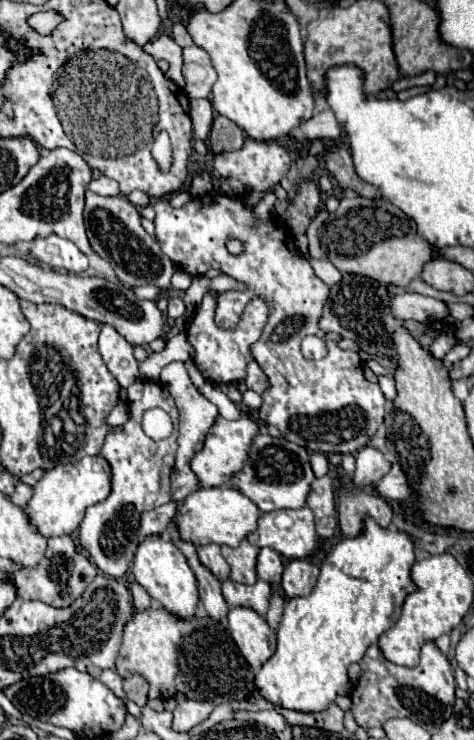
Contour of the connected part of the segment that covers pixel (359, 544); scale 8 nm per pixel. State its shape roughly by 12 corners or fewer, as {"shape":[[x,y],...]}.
{"shape":[[366,519],[286,601],[258,693],[300,713],[352,691],[396,623],[414,539]]}

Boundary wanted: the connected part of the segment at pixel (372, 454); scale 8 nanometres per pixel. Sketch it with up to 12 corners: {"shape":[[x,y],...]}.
{"shape":[[366,445],[356,453],[354,487],[368,487],[386,475],[390,463]]}

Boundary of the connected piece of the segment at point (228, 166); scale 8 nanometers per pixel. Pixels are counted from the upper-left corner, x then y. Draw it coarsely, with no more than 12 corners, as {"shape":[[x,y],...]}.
{"shape":[[246,137],[218,153],[216,173],[264,191],[290,169],[276,141]]}

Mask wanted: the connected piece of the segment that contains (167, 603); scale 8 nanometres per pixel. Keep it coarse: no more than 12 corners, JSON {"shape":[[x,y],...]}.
{"shape":[[146,539],[136,581],[170,615],[194,617],[198,581],[172,541]]}

